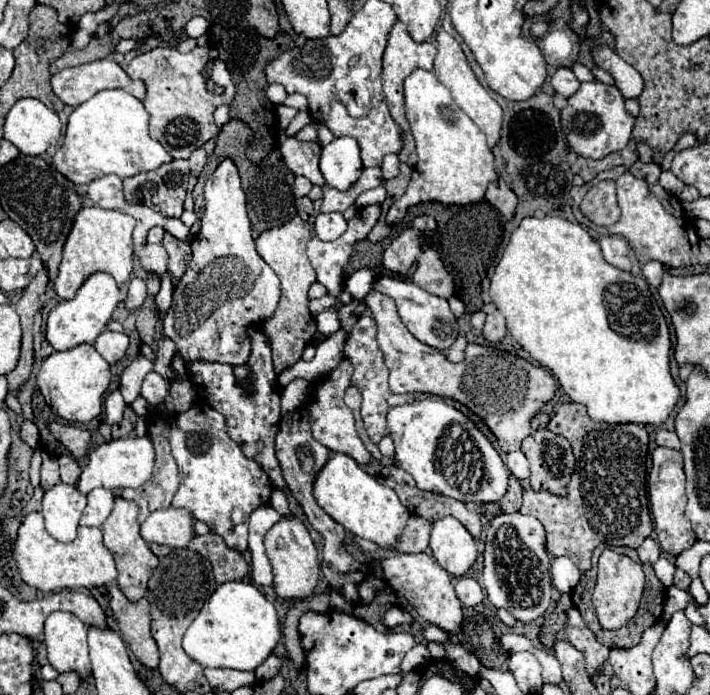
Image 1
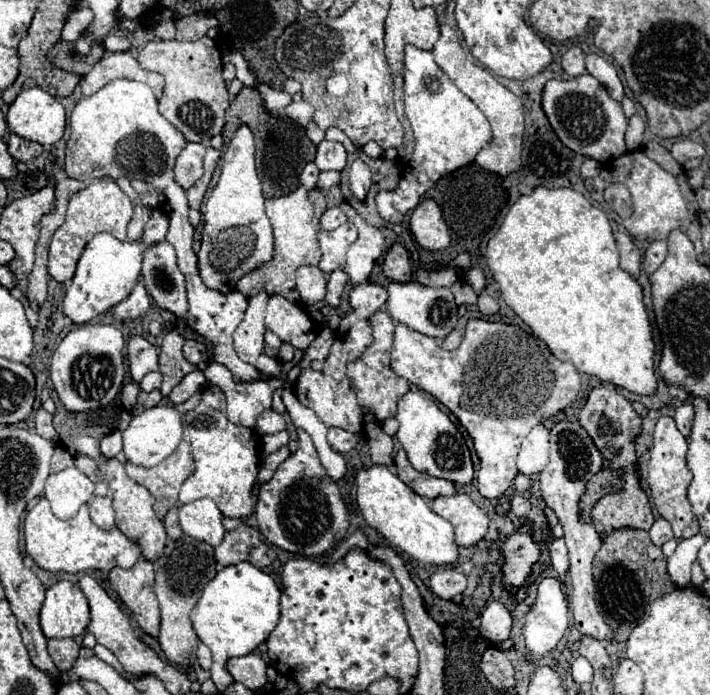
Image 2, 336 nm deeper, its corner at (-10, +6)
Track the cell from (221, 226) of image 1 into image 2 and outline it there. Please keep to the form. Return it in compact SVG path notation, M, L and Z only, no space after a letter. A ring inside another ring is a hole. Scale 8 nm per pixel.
M241 125L225 151L219 183L201 209L205 229L197 257L201 279L209 289L221 293L235 291L235 283L247 275L247 271L255 271L255 267L271 263L275 243L263 201L265 197L261 193L261 181L255 171L253 133L247 125Z

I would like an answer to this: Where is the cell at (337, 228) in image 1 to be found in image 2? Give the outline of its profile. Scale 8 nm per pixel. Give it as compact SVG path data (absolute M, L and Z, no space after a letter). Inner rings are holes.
M333 207L333 209L327 209L323 215L321 215L321 227L325 231L331 231L339 225L343 225L347 221L347 217L343 215L343 211L339 207Z

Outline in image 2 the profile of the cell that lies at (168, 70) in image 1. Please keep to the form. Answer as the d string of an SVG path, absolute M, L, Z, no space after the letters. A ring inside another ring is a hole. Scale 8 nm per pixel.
M209 37L199 41L149 41L139 53L139 65L147 71L157 71L165 77L163 97L159 99L159 113L175 125L187 141L209 143L209 139L221 133L225 125L225 111L229 107L227 85L221 75L221 51Z

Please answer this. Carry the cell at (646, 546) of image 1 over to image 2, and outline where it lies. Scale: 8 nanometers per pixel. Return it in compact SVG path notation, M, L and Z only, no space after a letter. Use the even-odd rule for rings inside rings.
M657 517L657 521L655 521L653 527L649 529L649 537L651 537L651 541L653 541L657 547L661 547L665 541L673 539L673 531L671 531L669 521L663 519L663 517Z

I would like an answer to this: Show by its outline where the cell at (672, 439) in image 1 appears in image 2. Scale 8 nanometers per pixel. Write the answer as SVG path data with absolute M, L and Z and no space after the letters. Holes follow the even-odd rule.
M687 399L683 405L679 405L677 409L675 409L675 423L677 423L677 429L685 435L685 437L689 437L689 433L691 433L691 427L693 427L693 403L691 403L691 399Z

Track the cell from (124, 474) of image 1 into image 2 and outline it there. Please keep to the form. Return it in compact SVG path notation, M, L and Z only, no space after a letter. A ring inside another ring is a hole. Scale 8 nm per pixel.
M157 405L141 415L133 417L129 427L123 431L123 457L125 461L139 465L139 467L157 467L163 459L167 459L183 437L181 415L171 405Z

